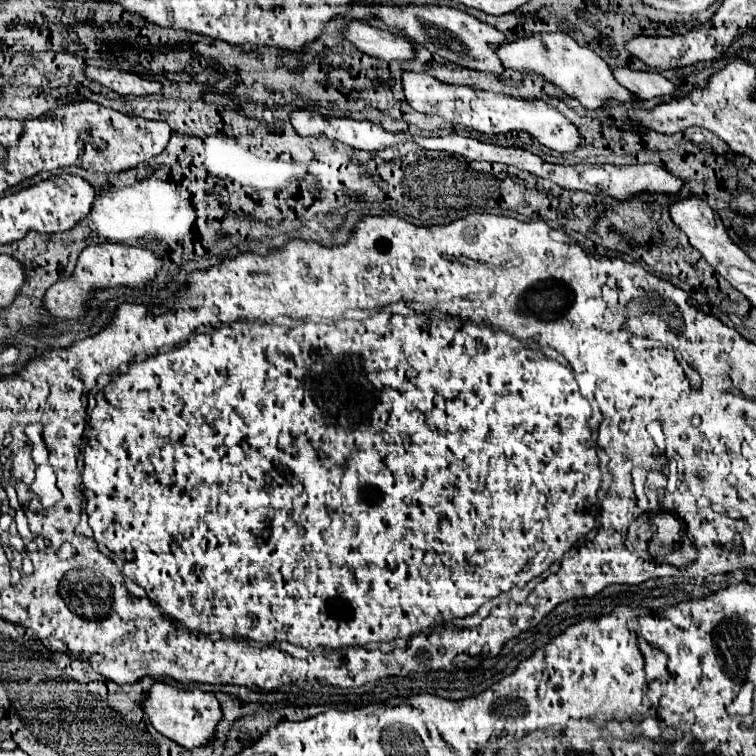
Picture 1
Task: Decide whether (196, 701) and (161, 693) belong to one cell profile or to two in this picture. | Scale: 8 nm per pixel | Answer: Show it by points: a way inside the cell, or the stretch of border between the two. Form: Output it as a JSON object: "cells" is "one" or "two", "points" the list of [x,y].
{"cells":"one","points":[[180,696]]}

